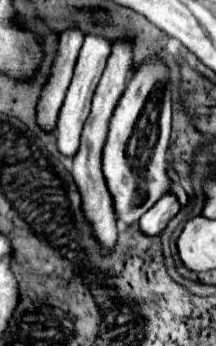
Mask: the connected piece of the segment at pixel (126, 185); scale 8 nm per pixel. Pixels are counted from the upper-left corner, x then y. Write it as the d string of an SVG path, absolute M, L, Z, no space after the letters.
M153 54L147 60L141 62L141 66L133 72L115 112L109 124L109 136L105 142L105 150L103 150L103 172L105 172L105 180L109 184L109 192L113 196L115 202L115 212L117 212L117 220L119 224L131 226L133 222L137 222L163 194L167 194L169 190L177 194L181 206L187 206L189 196L185 194L185 190L181 188L179 182L169 180L167 176L167 150L169 150L169 142L171 142L171 82L169 82L169 68L165 66L165 62Z

